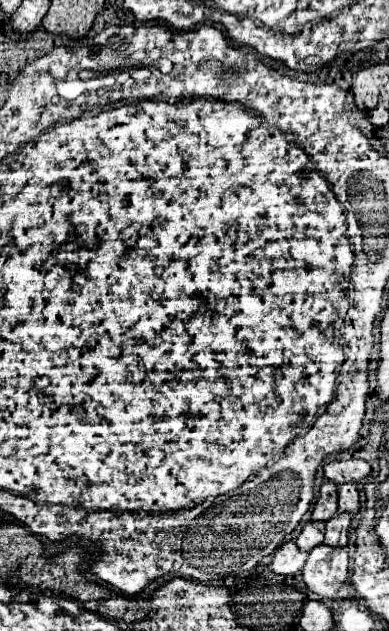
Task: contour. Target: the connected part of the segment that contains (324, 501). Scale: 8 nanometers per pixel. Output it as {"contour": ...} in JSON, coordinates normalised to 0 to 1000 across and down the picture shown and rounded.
{"contour":[[[835,761],[820,773],[820,792],[805,805],[799,824],[846,824],[866,811],[866,767]]]}

